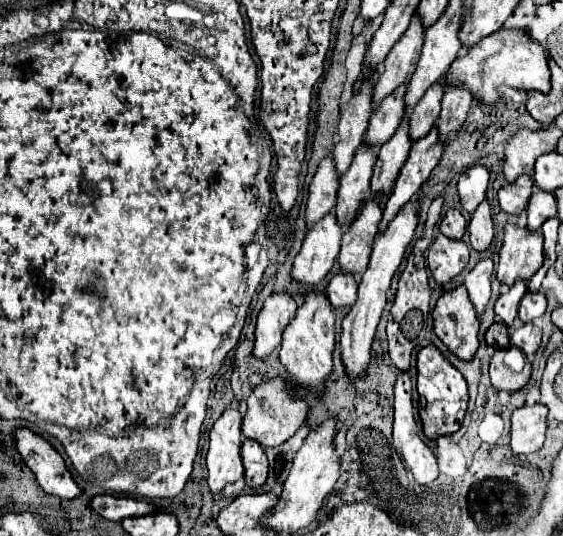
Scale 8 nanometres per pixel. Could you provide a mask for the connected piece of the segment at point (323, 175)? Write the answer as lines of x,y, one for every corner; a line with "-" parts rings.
329,156
319,164
317,174
309,184
309,200
307,200
307,214
305,214
307,226
315,224
315,220
321,220
323,216
327,216
327,212
333,210
337,188
339,188
339,178
335,172
335,164

